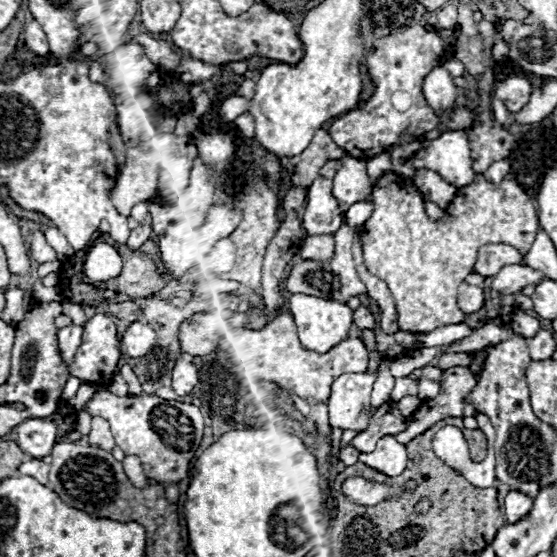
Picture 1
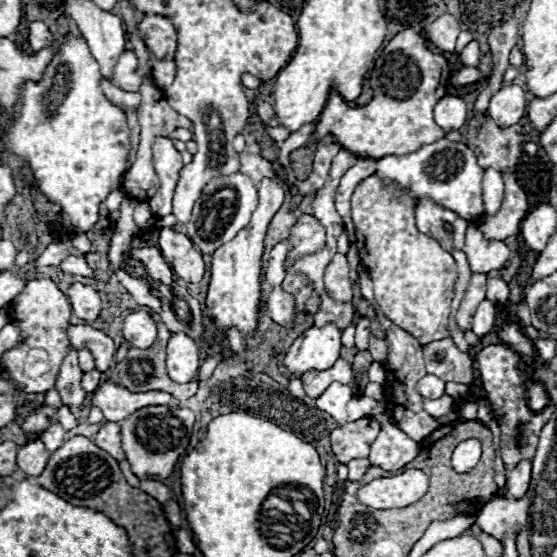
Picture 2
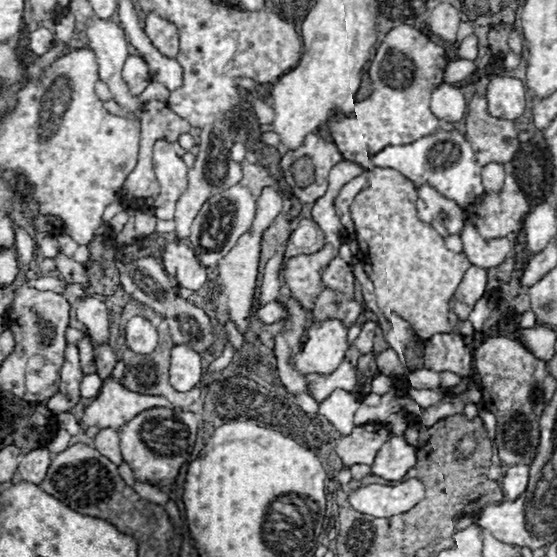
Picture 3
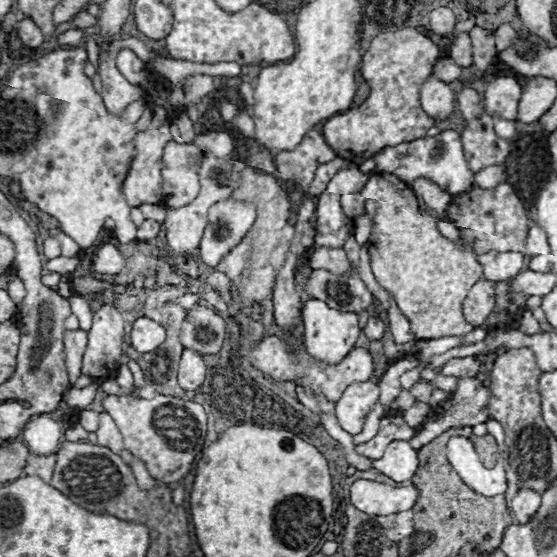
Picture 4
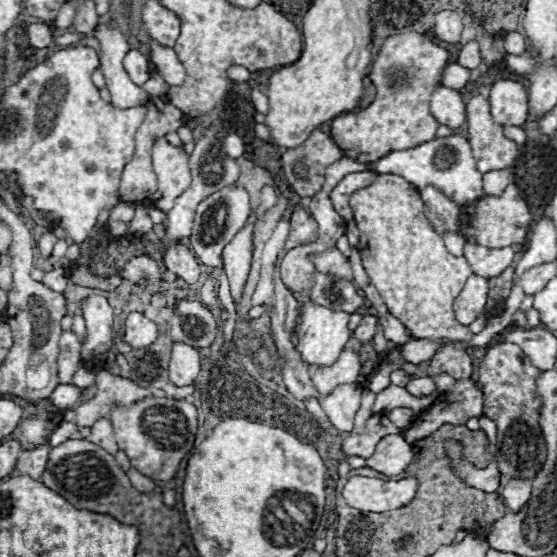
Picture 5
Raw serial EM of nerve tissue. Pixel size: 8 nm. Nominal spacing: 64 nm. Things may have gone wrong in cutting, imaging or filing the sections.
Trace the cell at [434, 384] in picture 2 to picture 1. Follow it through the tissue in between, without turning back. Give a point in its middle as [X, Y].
[404, 387]

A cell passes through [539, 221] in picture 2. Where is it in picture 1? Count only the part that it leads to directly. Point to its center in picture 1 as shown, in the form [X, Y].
[543, 258]

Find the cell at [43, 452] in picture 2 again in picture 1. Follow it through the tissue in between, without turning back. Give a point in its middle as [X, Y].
[35, 468]

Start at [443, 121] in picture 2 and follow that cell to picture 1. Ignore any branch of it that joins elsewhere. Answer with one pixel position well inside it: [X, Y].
[438, 90]

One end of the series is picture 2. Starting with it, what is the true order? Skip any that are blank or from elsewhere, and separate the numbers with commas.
2, 3, 5, 4, 1

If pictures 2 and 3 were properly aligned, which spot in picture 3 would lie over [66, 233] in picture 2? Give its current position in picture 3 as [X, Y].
[68, 239]

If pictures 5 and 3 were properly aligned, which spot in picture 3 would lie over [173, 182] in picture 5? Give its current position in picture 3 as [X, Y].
[175, 188]

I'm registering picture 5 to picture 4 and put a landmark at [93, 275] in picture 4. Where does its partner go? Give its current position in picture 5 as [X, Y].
[85, 272]

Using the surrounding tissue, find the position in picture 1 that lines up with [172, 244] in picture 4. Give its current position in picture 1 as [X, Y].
[166, 245]

